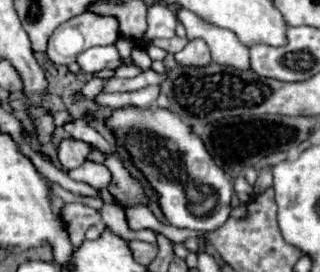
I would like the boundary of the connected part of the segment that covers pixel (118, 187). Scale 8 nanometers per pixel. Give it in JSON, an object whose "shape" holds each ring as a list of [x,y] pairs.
{"shape":[[[108,155],[104,159],[104,165],[112,171],[114,175],[114,181],[110,185],[110,193],[116,197],[116,201],[124,203],[124,205],[130,205],[130,203],[140,203],[144,205],[144,195],[142,195],[142,185],[140,181],[136,181],[128,169],[112,155]]]}

